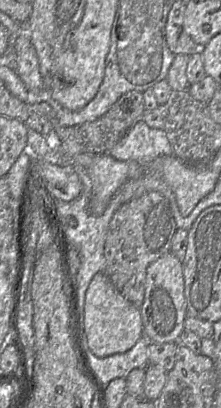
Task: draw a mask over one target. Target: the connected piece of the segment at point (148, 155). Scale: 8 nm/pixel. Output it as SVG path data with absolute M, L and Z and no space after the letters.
M141 119L108 154L116 160L135 161L146 167L157 157L173 155L173 149L163 129L151 128Z

